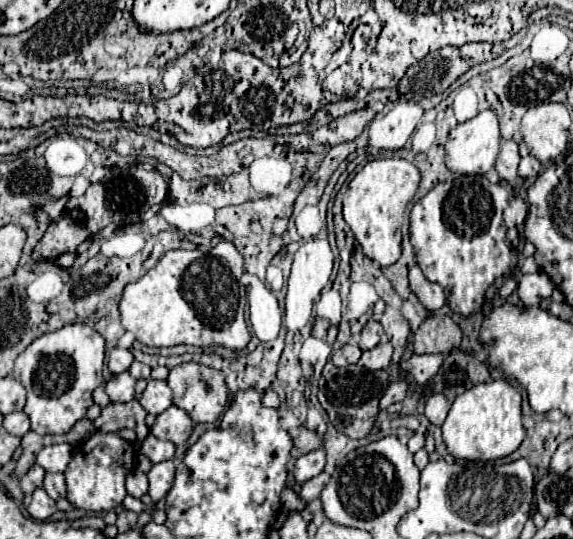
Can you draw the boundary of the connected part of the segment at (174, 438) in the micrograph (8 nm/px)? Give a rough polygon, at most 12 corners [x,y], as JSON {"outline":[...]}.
{"outline":[[169,406],[151,426],[151,434],[181,446],[193,422],[185,410]]}

